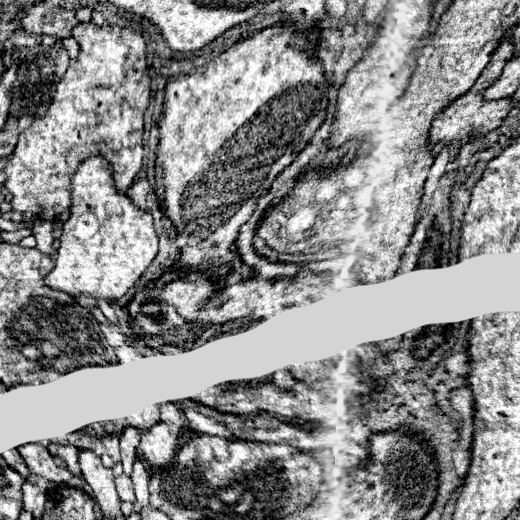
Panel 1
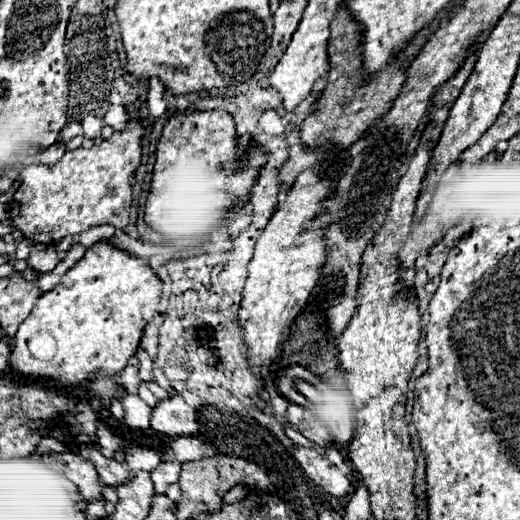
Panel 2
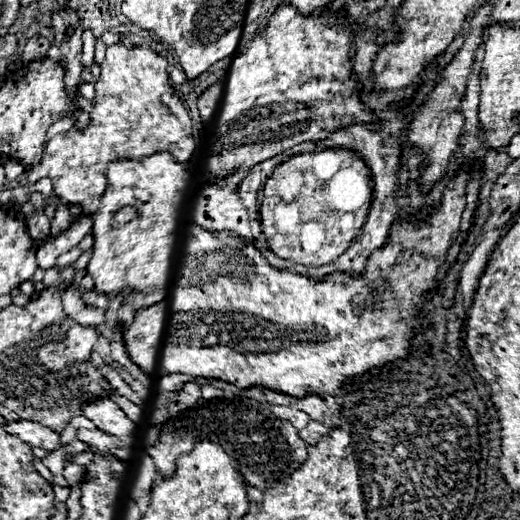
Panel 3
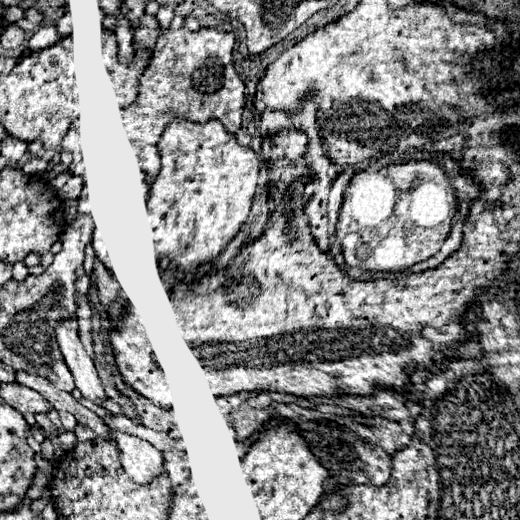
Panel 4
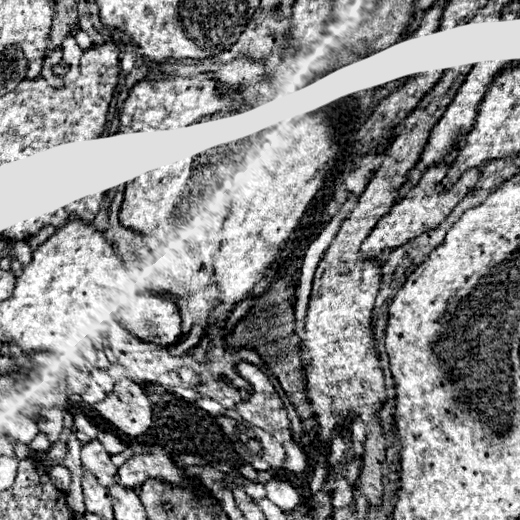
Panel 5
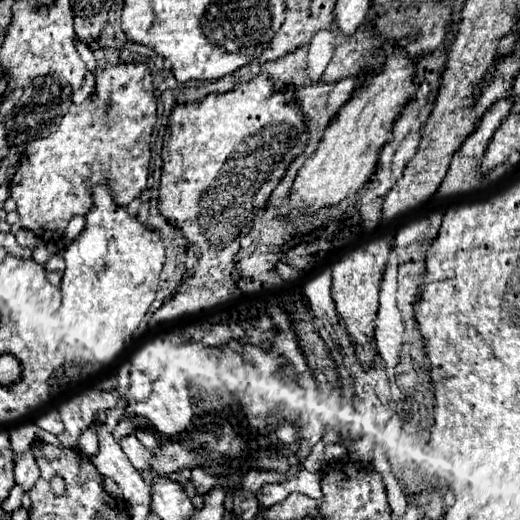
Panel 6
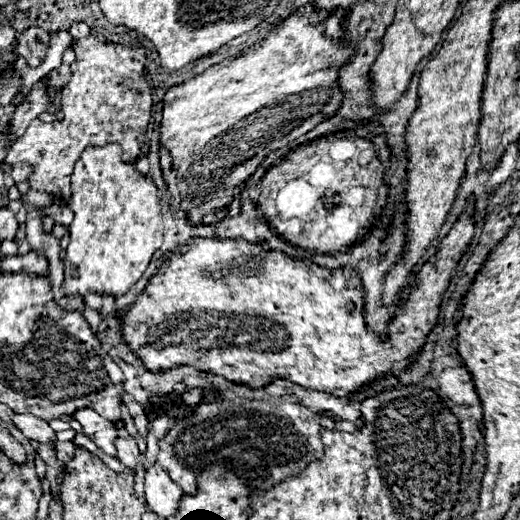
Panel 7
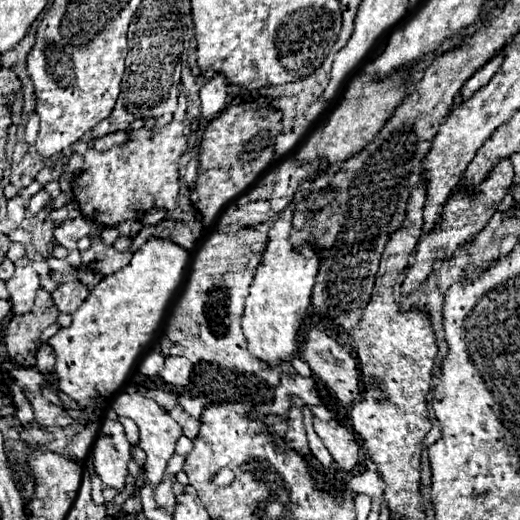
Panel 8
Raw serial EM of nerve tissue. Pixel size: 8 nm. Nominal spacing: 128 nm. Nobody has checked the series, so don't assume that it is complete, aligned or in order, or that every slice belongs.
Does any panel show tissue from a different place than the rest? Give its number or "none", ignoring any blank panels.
none

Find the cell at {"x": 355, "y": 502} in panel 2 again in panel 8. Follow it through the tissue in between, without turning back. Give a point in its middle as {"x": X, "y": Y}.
{"x": 370, "y": 483}

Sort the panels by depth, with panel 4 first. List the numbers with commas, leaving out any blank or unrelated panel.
4, 3, 7, 1, 6, 5, 2, 8

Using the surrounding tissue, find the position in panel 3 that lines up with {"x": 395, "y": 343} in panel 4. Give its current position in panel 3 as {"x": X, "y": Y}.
{"x": 319, "y": 346}

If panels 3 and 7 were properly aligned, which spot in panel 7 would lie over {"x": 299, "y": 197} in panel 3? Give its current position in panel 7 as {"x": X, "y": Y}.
{"x": 312, "y": 181}

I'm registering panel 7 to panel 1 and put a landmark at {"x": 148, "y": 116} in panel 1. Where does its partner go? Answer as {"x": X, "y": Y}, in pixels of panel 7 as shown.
{"x": 146, "y": 118}

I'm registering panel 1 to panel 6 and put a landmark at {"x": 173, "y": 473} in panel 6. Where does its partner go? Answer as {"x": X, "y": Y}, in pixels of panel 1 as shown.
{"x": 161, "y": 513}

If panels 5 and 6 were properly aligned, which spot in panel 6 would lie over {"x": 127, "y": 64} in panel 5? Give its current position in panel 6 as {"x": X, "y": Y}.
{"x": 160, "y": 91}

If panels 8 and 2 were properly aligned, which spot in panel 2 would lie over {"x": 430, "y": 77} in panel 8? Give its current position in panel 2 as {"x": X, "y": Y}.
{"x": 396, "y": 100}

